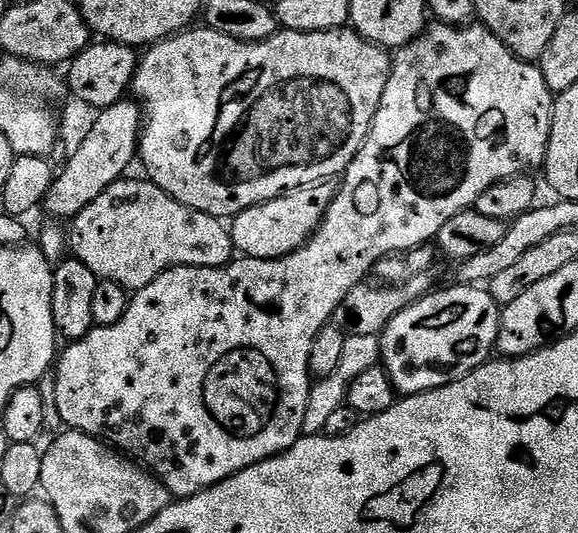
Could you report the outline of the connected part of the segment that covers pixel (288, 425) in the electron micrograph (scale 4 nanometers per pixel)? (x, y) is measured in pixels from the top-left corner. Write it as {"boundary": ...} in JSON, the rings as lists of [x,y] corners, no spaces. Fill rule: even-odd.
{"boundary":[[[433,22],[423,35],[395,52],[392,72],[386,81],[386,93],[382,93],[370,133],[344,172],[344,184],[339,184],[317,231],[297,251],[281,259],[236,257],[225,267],[173,267],[171,271],[164,271],[157,279],[150,281],[150,285],[129,298],[122,321],[109,327],[95,326],[86,338],[69,342],[68,348],[59,352],[54,367],[56,401],[63,426],[84,435],[92,435],[119,449],[125,456],[151,471],[176,499],[196,495],[250,465],[258,465],[270,457],[281,455],[304,435],[307,399],[314,382],[308,370],[310,349],[314,345],[314,337],[318,337],[320,330],[333,322],[338,305],[346,301],[346,293],[365,282],[373,274],[375,264],[388,255],[399,255],[415,247],[431,244],[442,225],[446,225],[450,217],[458,217],[458,213],[475,208],[478,197],[482,197],[490,185],[513,179],[515,175],[535,172],[535,167],[536,170],[543,168],[552,128],[553,102],[554,92],[546,85],[546,77],[542,77],[539,66],[535,62],[519,59],[489,27],[451,27],[449,23]]]}

